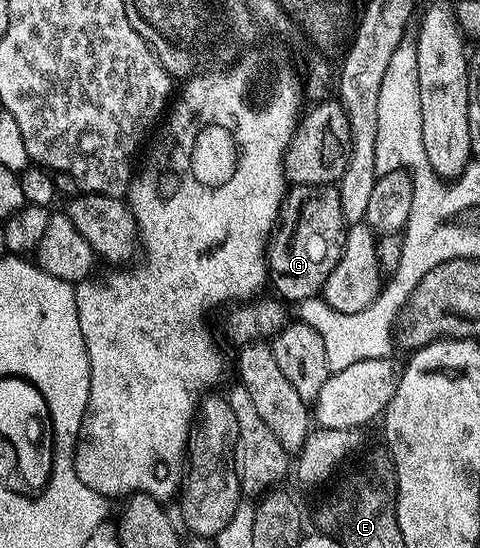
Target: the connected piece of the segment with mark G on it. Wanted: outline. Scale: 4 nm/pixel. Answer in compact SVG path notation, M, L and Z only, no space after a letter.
M293 185L285 193L278 225L266 251L270 286L277 290L273 291L288 304L317 297L342 256L345 233L342 200L335 185Z

